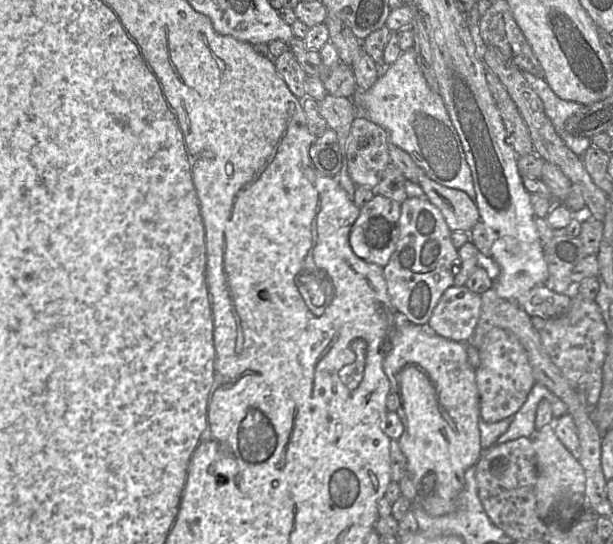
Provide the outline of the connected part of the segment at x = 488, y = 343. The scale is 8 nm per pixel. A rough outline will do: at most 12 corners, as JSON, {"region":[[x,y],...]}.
{"region":[[495,327],[478,351],[480,418],[514,416],[536,382],[524,347]]}

